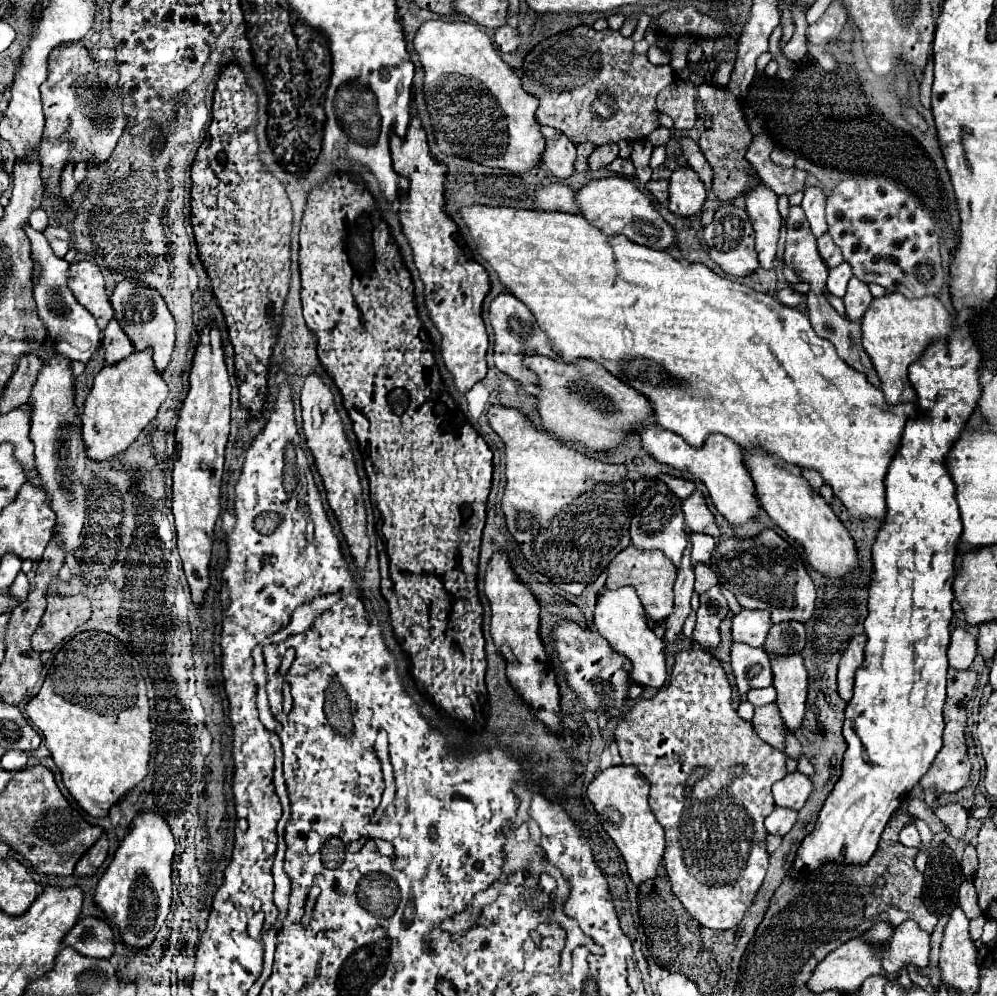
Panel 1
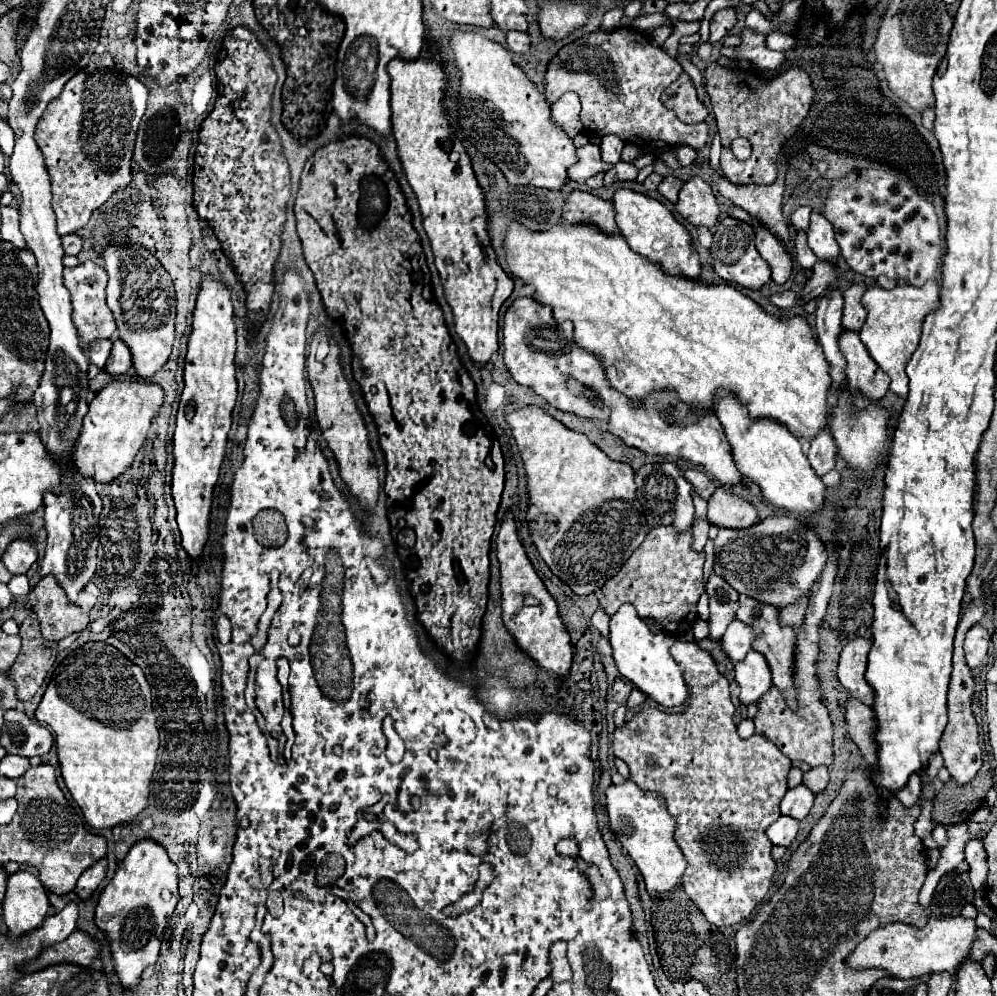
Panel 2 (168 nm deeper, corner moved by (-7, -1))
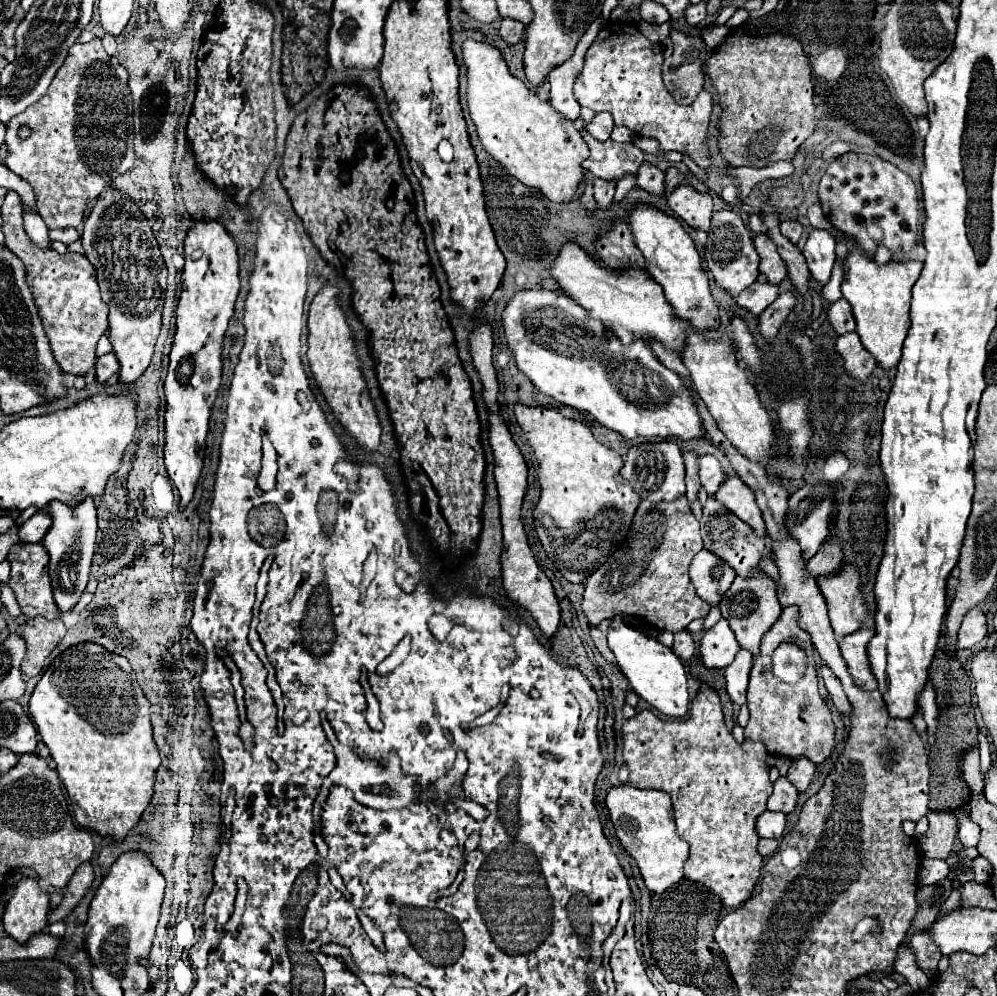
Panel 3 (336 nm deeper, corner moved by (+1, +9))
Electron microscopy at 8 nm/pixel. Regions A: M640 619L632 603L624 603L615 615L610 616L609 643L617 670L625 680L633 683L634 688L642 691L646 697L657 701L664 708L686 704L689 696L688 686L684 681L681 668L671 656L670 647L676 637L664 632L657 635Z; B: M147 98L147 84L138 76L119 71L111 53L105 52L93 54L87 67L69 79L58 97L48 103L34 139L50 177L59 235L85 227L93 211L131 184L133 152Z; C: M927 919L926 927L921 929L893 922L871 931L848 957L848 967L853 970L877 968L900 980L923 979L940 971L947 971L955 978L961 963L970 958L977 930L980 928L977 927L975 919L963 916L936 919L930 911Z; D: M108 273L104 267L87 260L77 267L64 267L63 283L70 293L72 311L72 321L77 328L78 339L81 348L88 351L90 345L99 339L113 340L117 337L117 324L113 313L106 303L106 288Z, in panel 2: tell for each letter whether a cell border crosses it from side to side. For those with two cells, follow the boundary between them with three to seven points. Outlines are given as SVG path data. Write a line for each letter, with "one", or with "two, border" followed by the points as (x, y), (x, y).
A: one
B: one
C: one
D: one

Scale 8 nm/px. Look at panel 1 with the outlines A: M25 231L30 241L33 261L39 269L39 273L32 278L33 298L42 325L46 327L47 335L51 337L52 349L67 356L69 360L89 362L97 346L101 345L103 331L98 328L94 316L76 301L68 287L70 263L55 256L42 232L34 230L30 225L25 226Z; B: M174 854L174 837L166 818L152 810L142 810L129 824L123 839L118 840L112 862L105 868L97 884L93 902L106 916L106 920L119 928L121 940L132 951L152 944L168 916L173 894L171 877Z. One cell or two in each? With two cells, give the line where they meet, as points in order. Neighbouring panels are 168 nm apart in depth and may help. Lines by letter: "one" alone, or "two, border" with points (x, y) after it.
A: one
B: one

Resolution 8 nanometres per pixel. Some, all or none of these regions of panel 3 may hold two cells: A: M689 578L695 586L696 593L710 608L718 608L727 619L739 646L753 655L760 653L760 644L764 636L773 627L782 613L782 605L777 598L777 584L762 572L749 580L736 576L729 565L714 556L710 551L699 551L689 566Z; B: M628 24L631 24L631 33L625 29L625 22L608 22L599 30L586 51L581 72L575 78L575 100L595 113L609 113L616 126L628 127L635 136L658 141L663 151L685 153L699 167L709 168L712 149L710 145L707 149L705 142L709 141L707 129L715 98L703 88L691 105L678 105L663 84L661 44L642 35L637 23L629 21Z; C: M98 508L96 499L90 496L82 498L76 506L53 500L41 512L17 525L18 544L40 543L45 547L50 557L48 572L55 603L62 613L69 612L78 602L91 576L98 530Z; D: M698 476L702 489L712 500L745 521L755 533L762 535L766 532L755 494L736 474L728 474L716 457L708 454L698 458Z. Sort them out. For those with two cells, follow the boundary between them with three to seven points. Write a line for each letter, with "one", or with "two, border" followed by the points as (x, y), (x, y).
A: two, border (736, 576), (726, 592), (717, 607)
B: one
C: two, border (45, 509), (49, 515), (49, 526), (40, 542)
D: two, border (727, 473), (717, 490), (709, 495)

